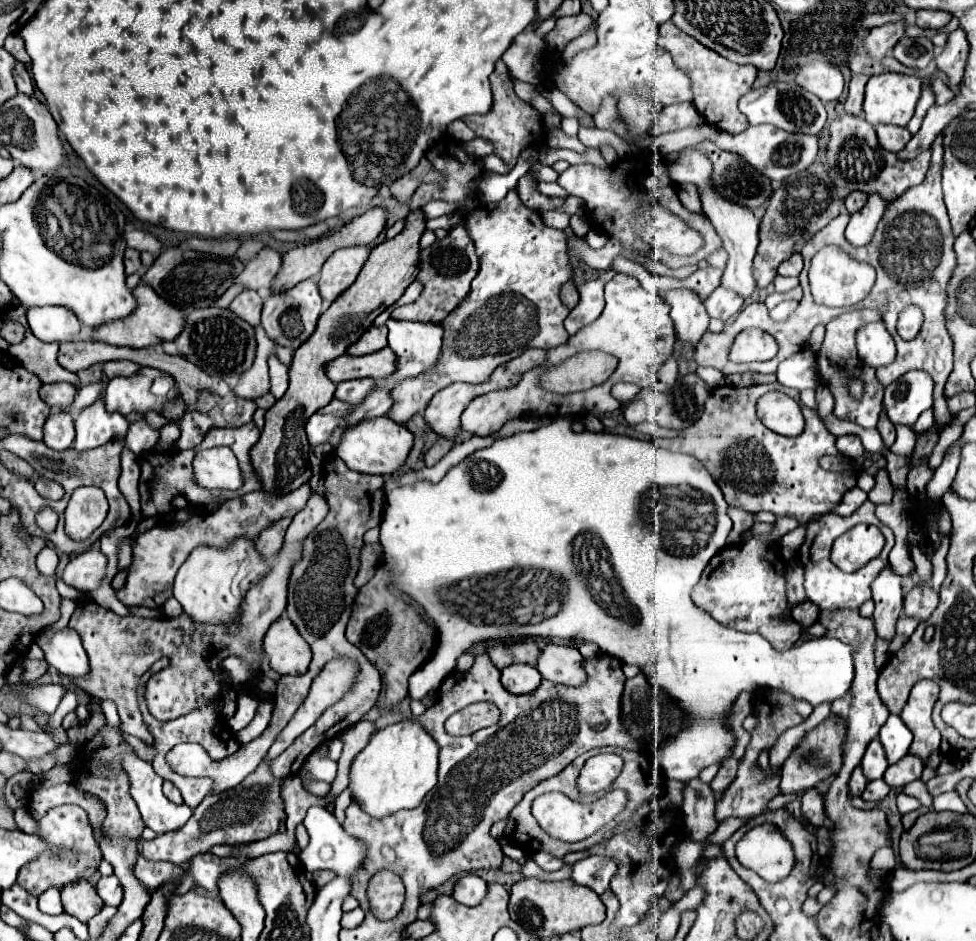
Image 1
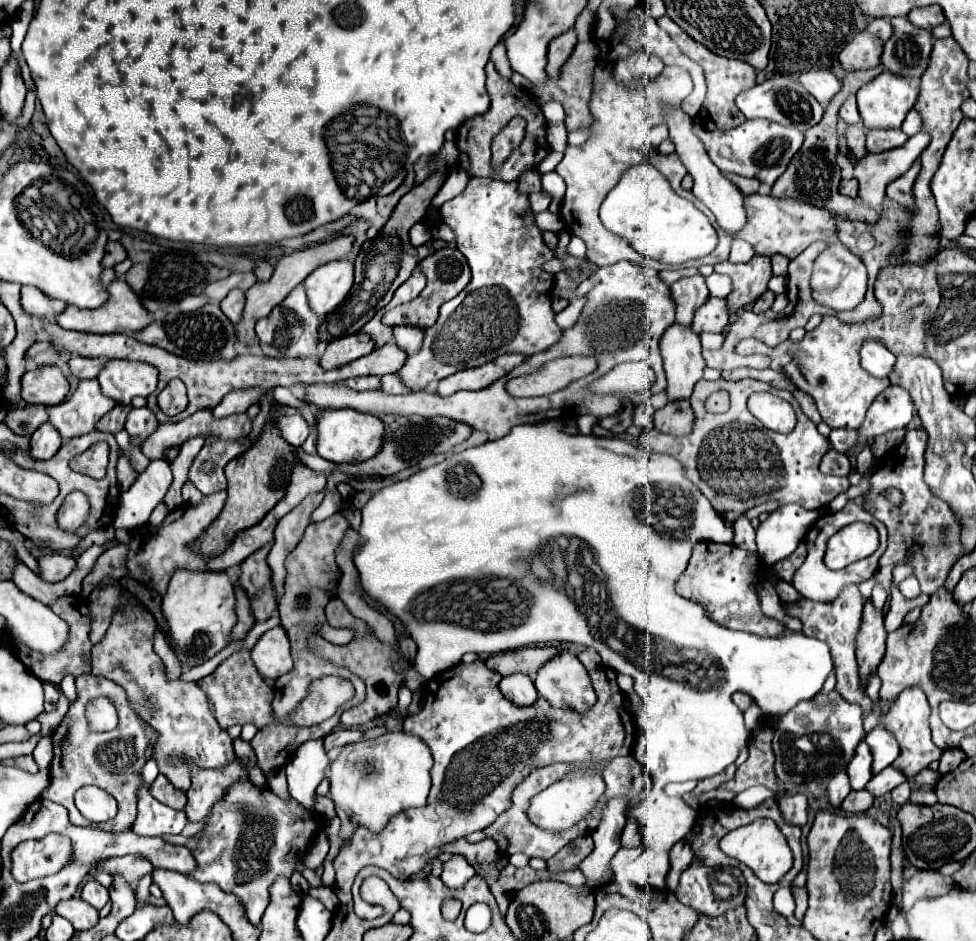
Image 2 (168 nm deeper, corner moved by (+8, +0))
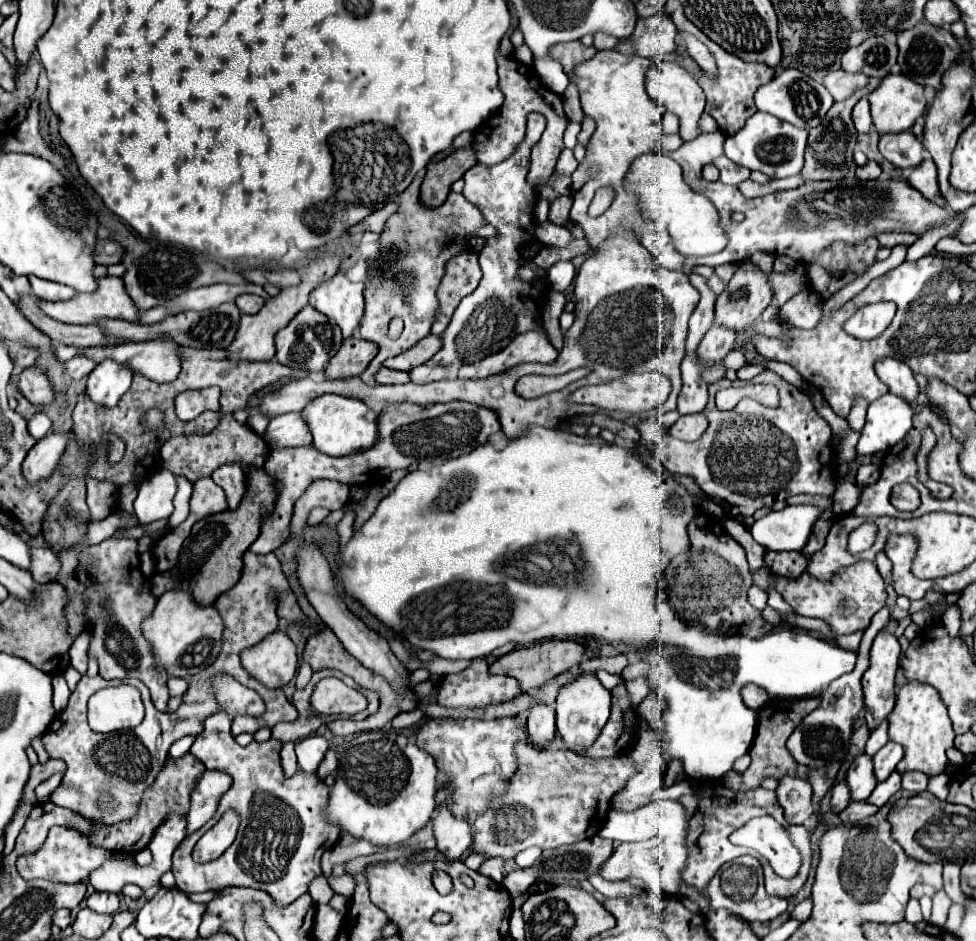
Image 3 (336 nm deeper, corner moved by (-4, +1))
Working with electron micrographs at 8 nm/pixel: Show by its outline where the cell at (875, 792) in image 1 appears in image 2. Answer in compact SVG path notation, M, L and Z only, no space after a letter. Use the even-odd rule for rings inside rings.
M854 790L842 802L842 810L846 810L848 814L860 814L860 812L866 812L872 806L872 802L874 802L874 796L868 790Z

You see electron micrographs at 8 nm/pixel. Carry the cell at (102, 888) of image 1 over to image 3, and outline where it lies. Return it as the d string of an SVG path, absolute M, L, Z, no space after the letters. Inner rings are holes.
M92 893L88 899L86 899L86 905L96 911L96 913L108 913L108 915L114 915L120 907L120 897L116 893Z

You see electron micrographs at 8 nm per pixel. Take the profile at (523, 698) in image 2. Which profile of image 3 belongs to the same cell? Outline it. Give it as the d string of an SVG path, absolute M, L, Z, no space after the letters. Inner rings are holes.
M534 705L528 715L528 735L536 749L546 749L546 745L556 737L554 711L546 705Z

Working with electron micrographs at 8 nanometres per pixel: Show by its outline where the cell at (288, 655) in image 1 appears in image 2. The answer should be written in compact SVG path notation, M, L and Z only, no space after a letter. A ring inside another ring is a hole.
M276 626L260 636L252 648L252 660L264 678L280 678L294 668L290 640L282 626Z

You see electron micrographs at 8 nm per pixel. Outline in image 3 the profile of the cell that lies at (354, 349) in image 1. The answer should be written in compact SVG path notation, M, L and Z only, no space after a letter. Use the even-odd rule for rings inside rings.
M356 337L346 339L342 343L340 351L336 353L336 357L326 367L326 371L324 371L326 379L358 377L368 367L368 363L376 357L376 351L378 351L378 347L370 341L356 339Z

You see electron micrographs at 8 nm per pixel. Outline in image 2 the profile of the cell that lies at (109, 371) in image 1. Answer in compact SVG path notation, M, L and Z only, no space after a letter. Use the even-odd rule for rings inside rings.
M74 354L74 360L68 362L72 374L76 374L78 378L98 378L98 374L102 372L102 360L100 358L82 358Z

